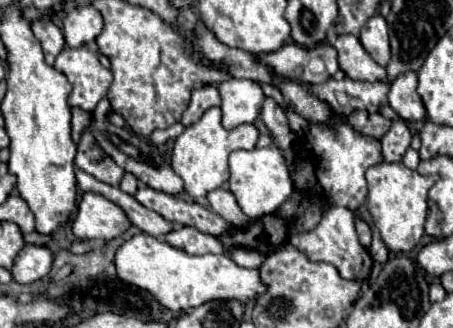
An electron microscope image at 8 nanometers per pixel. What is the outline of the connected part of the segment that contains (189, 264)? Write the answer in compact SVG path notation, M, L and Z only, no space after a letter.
M145 232L135 234L119 246L115 252L115 268L123 282L151 292L155 300L169 310L187 310L187 306L195 308L209 300L247 302L263 294L263 284L257 270L241 268L223 254L187 254Z

